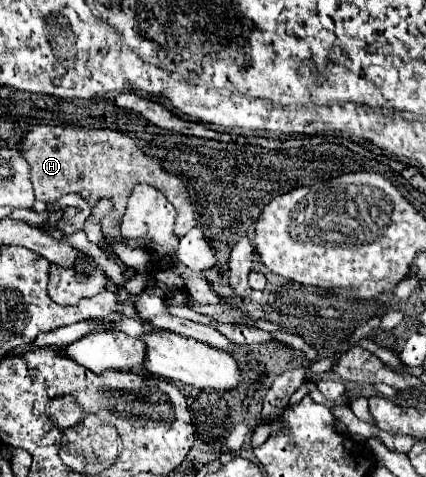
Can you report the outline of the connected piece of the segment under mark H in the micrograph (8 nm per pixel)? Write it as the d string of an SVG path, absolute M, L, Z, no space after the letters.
M34 125L20 145L22 157L30 165L30 179L34 185L36 199L44 203L54 203L62 195L78 193L88 199L90 205L96 205L100 199L108 197L114 201L116 209L110 217L102 219L102 231L106 241L118 239L130 247L142 247L140 241L130 241L120 235L120 217L124 215L124 203L128 201L132 189L138 183L148 183L160 189L178 211L176 235L186 235L192 227L198 225L200 213L188 195L188 187L182 177L170 173L162 167L162 161L140 151L138 143L122 131L114 129L88 129L88 127L62 127L62 125Z

